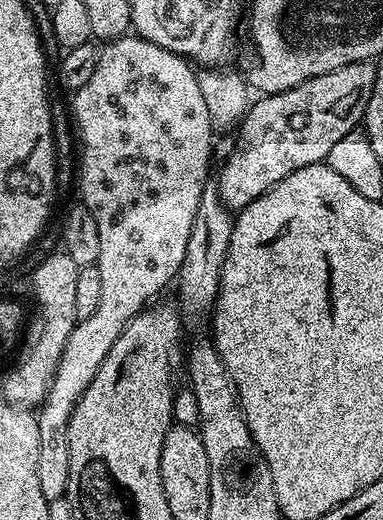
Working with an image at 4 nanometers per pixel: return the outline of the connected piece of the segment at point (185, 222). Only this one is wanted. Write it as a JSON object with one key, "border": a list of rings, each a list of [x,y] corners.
{"border":[[[124,35],[110,40],[101,49],[99,63],[95,63],[95,71],[91,74],[91,79],[85,86],[79,87],[72,94],[73,97],[73,121],[77,124],[77,137],[81,140],[81,197],[80,200],[91,211],[95,223],[99,230],[99,259],[97,260],[97,270],[102,279],[101,298],[99,307],[95,307],[94,314],[87,319],[77,322],[77,326],[71,331],[67,343],[63,347],[63,355],[59,359],[59,367],[51,379],[51,387],[47,391],[43,404],[37,413],[39,423],[39,488],[43,490],[43,495],[51,503],[64,498],[69,491],[69,476],[71,475],[71,443],[69,442],[69,424],[71,415],[79,403],[79,399],[87,391],[91,379],[99,371],[103,359],[107,359],[107,351],[115,347],[115,339],[123,335],[127,323],[135,319],[135,315],[146,308],[161,293],[161,288],[165,284],[172,282],[181,270],[183,255],[187,255],[187,239],[191,236],[191,223],[195,223],[195,211],[199,207],[199,199],[203,191],[207,188],[205,181],[209,177],[209,160],[213,157],[213,132],[215,126],[211,115],[207,111],[207,102],[203,100],[203,91],[199,91],[198,70],[186,58],[177,53],[167,51],[155,43],[136,35]]]}

